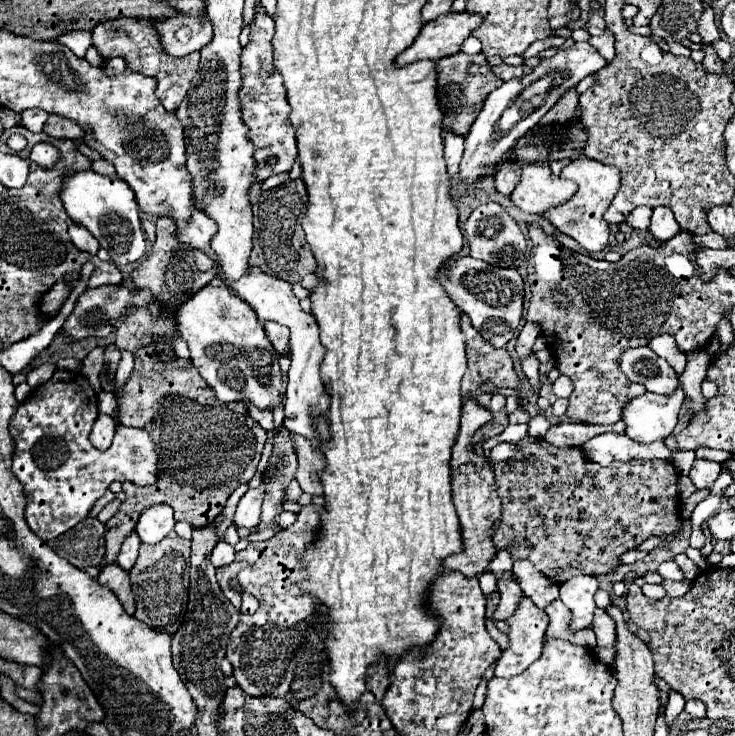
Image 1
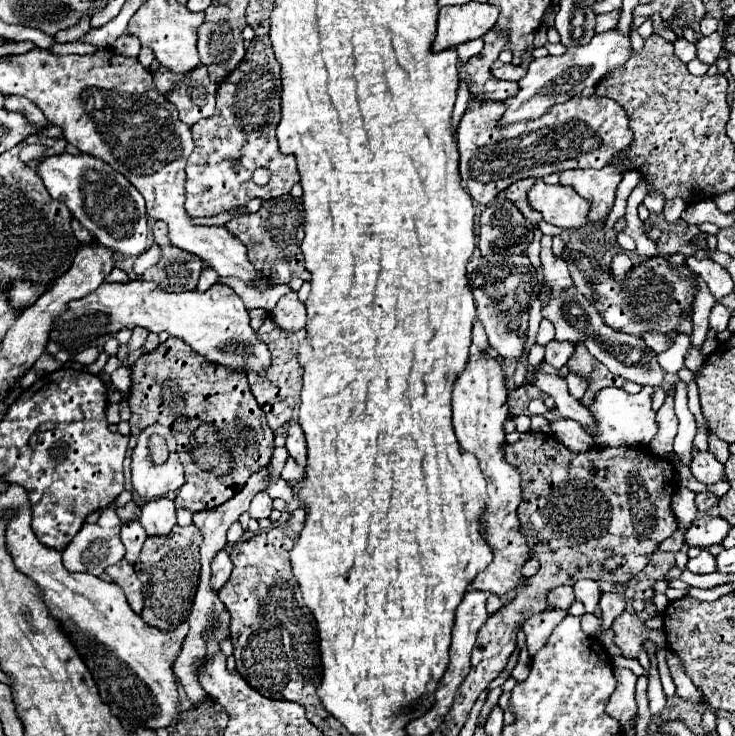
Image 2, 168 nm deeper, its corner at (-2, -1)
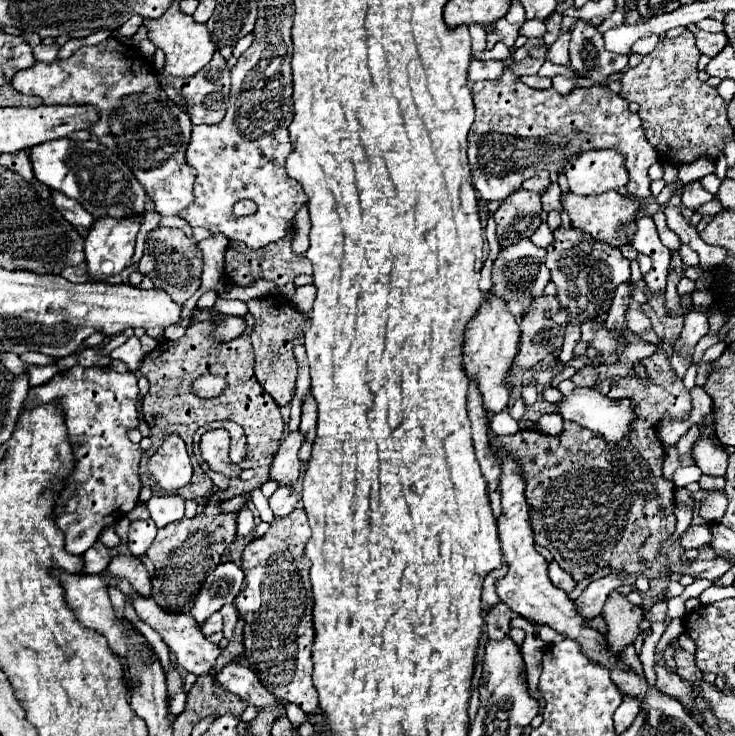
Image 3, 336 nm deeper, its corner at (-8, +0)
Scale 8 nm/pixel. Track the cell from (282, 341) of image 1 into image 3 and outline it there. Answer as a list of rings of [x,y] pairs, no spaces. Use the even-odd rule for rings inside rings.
[[[308,284],[308,286],[300,286],[296,290],[296,294],[290,298],[290,304],[294,310],[298,310],[302,314],[310,314],[314,298],[316,298],[316,288],[314,288],[314,284]]]

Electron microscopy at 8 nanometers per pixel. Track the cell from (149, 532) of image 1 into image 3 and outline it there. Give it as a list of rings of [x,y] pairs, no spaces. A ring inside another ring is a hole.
[[[176,494],[168,496],[152,496],[148,500],[148,510],[152,514],[152,520],[158,528],[164,528],[180,518],[184,518],[184,500]]]

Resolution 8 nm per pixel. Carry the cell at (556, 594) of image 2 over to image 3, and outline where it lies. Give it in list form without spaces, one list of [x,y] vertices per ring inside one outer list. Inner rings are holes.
[[[552,562],[552,564],[548,566],[548,576],[550,576],[552,584],[554,584],[556,588],[562,588],[566,594],[570,594],[570,592],[576,588],[574,578],[572,578],[568,572],[564,572],[556,562]]]

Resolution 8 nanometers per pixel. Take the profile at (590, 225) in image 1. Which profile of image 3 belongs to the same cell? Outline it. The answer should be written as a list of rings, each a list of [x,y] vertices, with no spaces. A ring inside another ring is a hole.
[[[614,150],[582,152],[566,164],[564,174],[574,194],[602,194],[628,184],[624,158]]]

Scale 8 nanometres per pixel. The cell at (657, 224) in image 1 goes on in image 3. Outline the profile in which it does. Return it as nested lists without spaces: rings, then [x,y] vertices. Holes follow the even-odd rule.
[[[690,182],[684,186],[684,192],[682,192],[682,204],[684,208],[690,208],[690,210],[698,210],[702,204],[710,202],[714,196],[710,192],[706,192],[700,182]]]

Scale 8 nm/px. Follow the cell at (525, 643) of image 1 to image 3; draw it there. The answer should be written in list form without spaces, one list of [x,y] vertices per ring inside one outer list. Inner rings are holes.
[[[608,574],[608,576],[602,576],[594,582],[588,584],[588,588],[580,594],[580,598],[576,600],[576,612],[578,616],[582,618],[594,618],[594,616],[600,616],[602,612],[602,606],[608,598],[608,594],[618,588],[622,582],[618,580],[618,574]]]

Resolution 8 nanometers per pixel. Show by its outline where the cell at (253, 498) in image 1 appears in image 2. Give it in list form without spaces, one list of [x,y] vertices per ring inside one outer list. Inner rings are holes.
[[[260,491],[260,493],[252,499],[248,513],[250,513],[250,517],[254,517],[254,519],[270,517],[270,513],[272,513],[272,499],[270,499],[270,495],[268,495],[266,491]]]

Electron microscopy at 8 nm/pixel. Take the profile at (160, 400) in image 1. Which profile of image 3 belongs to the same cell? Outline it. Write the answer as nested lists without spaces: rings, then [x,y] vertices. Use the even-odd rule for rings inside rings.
[[[204,322],[192,324],[182,338],[166,340],[164,344],[158,344],[150,354],[144,356],[144,360],[140,364],[140,372],[142,372],[142,376],[148,378],[150,390],[144,396],[142,414],[150,426],[150,438],[155,445],[144,451],[141,457],[138,472],[142,486],[150,486],[153,491],[160,490],[160,487],[149,478],[146,465],[161,445],[162,436],[168,432],[180,434],[191,458],[193,476],[190,484],[184,486],[179,495],[186,500],[194,498],[198,504],[214,504],[214,502],[222,502],[222,500],[234,498],[244,492],[252,492],[254,488],[260,488],[268,480],[270,462],[280,446],[284,422],[282,422],[280,408],[276,406],[272,396],[268,396],[268,392],[264,392],[264,388],[258,384],[252,366],[254,366],[254,350],[250,344],[250,336],[244,334],[228,344],[218,344],[212,338],[212,324],[210,322],[208,324],[204,324]],[[206,374],[226,378],[228,386],[220,396],[206,400],[206,398],[198,398],[192,392],[194,380],[200,376],[206,376]],[[216,410],[218,410],[218,420],[232,420],[244,428],[245,436],[248,438],[248,454],[240,462],[239,467],[256,470],[256,476],[252,480],[230,478],[228,488],[212,492],[214,484],[194,458],[192,444],[196,428],[216,420]]]

